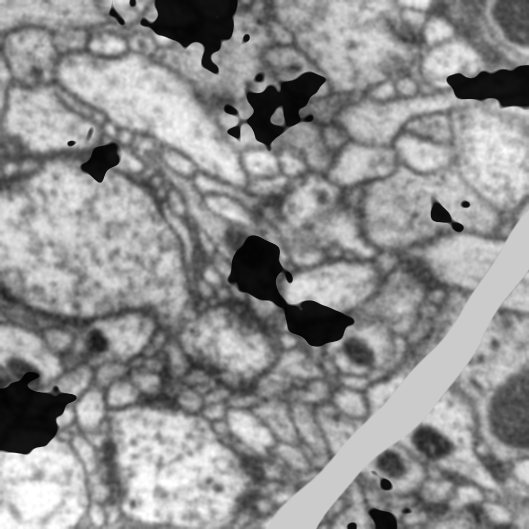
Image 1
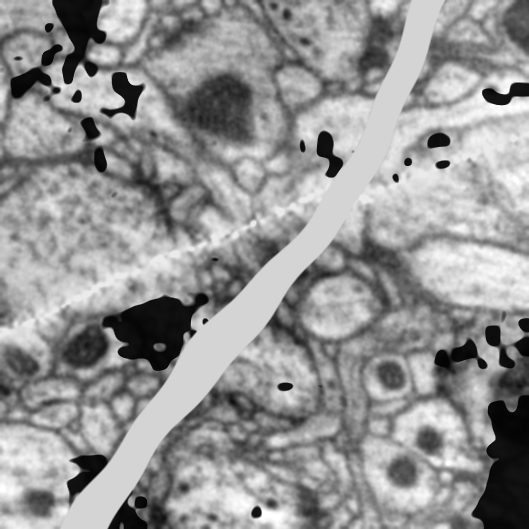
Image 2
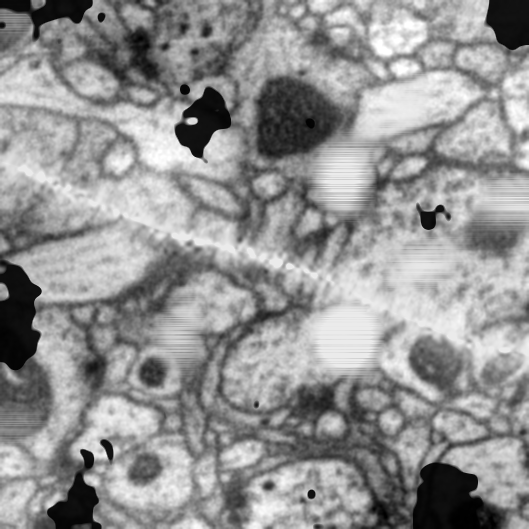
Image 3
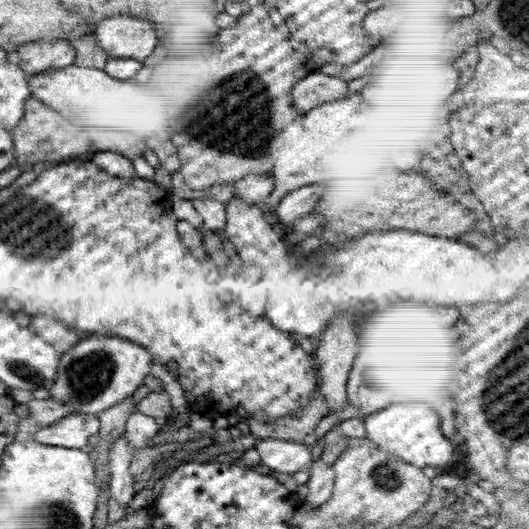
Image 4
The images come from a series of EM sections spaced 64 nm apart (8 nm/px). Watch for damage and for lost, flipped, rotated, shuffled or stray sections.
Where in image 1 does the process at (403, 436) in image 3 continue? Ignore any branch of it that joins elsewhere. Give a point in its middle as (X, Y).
(91, 412)

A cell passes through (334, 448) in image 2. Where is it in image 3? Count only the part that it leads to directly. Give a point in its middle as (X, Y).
(205, 469)

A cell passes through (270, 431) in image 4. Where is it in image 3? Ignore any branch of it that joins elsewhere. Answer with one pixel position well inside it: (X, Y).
(212, 403)

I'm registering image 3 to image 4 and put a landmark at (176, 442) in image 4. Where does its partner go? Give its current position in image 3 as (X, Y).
(354, 440)

